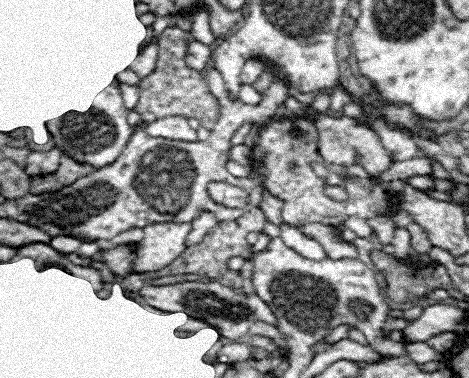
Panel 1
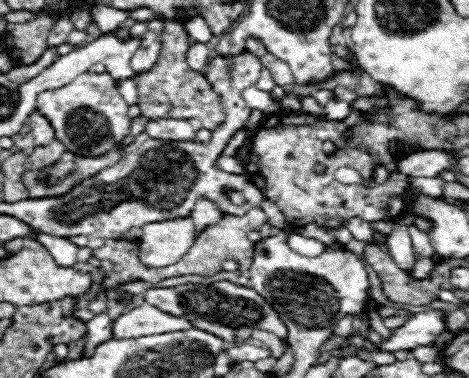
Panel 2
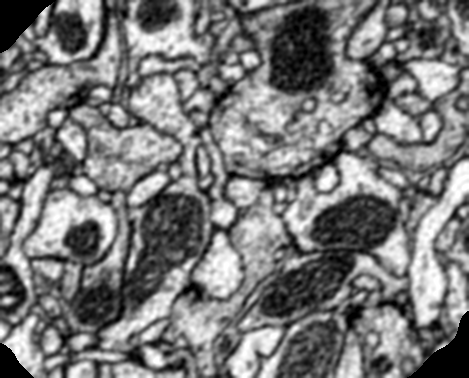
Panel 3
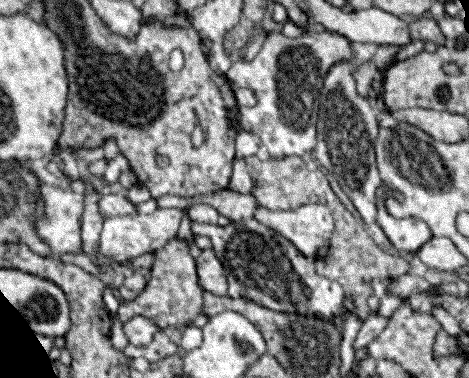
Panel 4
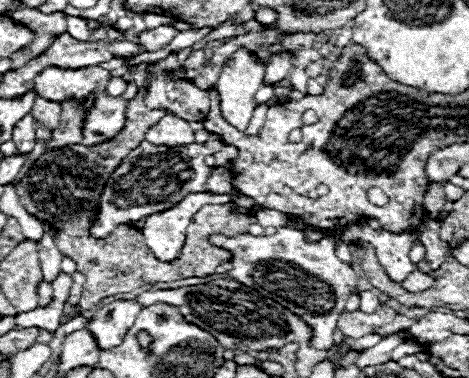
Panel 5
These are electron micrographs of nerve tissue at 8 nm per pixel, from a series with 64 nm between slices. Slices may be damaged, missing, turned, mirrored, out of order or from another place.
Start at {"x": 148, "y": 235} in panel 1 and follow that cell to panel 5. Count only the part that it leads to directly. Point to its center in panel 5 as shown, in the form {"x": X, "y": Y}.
{"x": 166, "y": 233}

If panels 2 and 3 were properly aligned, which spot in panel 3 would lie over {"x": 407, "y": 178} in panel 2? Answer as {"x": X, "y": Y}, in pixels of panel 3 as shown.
{"x": 356, "y": 66}

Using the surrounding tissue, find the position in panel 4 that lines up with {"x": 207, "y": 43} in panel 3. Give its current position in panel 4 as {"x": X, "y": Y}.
{"x": 86, "y": 176}

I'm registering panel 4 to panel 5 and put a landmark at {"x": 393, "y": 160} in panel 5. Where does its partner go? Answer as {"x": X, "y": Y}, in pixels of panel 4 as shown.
{"x": 138, "y": 60}

